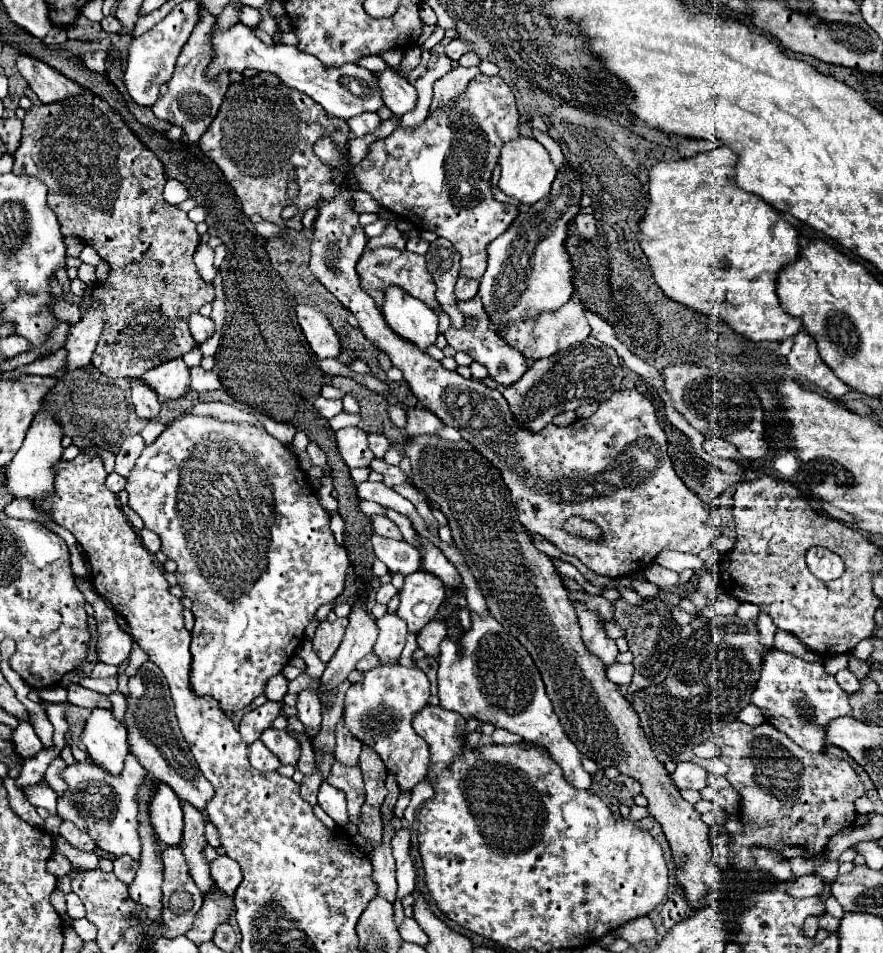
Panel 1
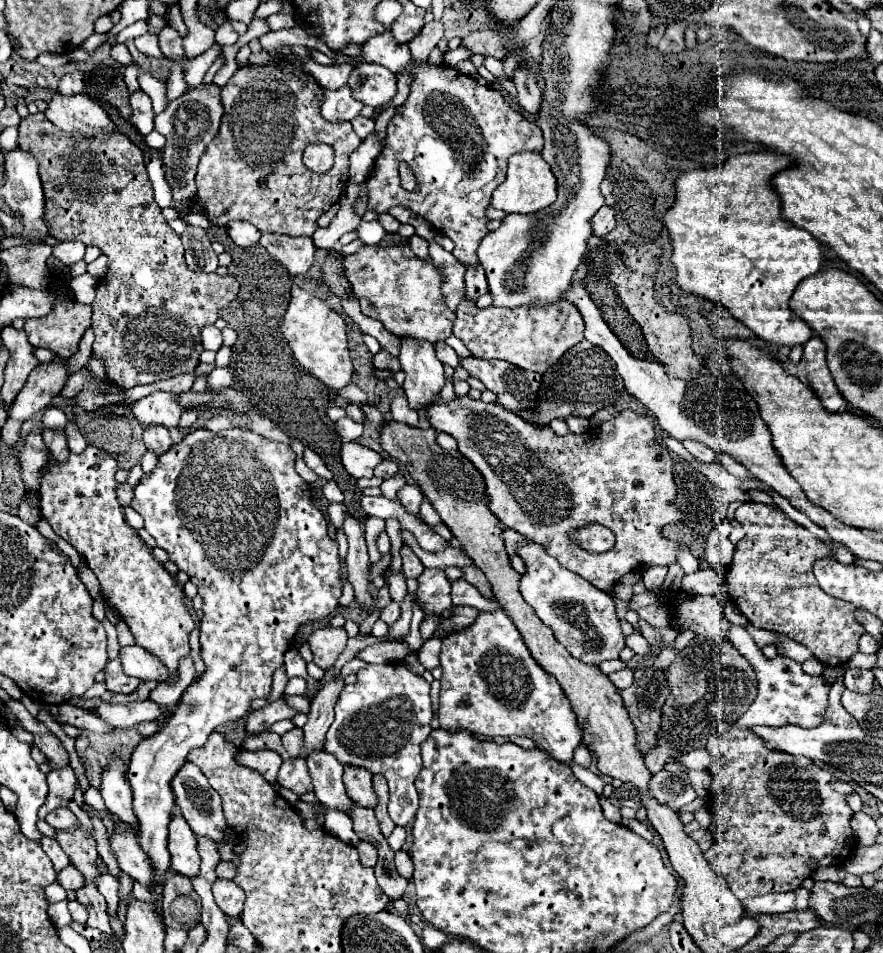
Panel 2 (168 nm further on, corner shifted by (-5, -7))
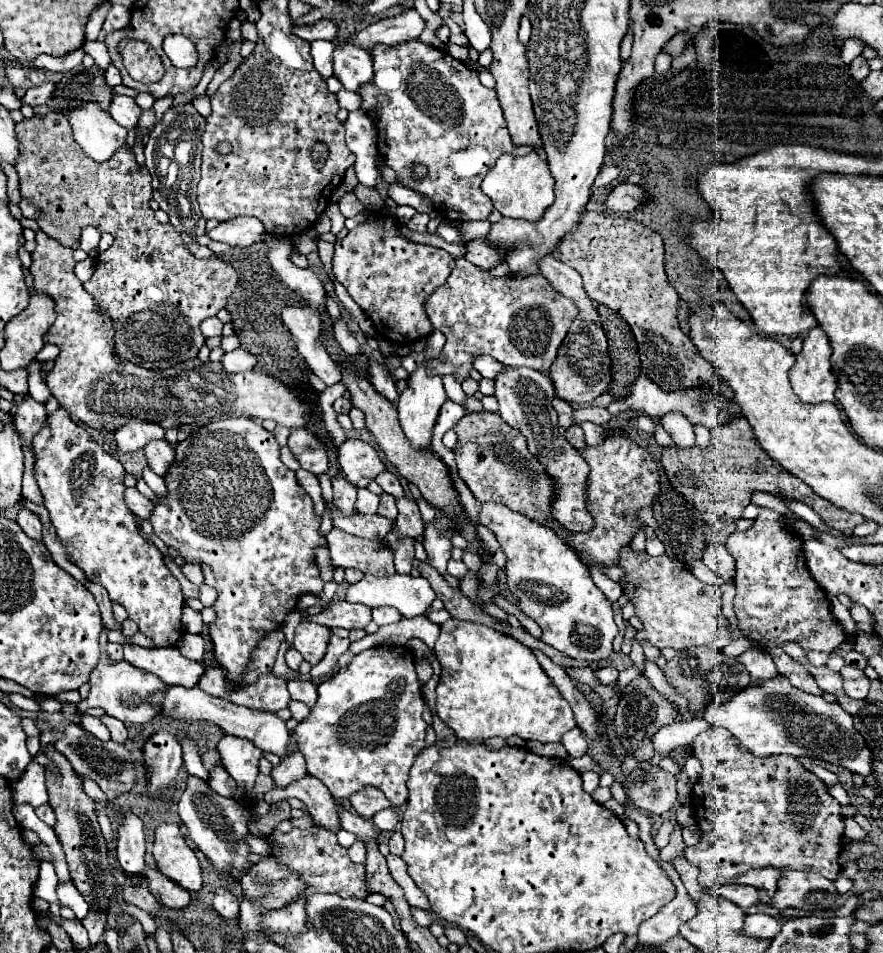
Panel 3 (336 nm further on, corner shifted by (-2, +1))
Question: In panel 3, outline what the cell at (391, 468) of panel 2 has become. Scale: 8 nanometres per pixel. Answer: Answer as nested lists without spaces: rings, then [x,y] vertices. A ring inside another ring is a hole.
[[[381,472],[381,476],[377,476],[377,480],[375,480],[387,494],[391,494],[395,500],[399,500],[399,498],[403,498],[405,496],[405,492],[403,492],[403,488],[401,488],[401,484],[399,484],[399,478],[395,476],[395,474],[391,474],[391,472]]]

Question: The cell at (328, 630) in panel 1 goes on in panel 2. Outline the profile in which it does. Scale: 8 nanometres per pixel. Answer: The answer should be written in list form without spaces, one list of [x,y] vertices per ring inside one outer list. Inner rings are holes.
[[[326,626],[326,628],[314,630],[312,636],[308,638],[308,642],[310,642],[310,650],[314,654],[314,662],[322,670],[328,670],[336,662],[336,658],[342,654],[342,650],[346,648],[348,634],[344,628]]]

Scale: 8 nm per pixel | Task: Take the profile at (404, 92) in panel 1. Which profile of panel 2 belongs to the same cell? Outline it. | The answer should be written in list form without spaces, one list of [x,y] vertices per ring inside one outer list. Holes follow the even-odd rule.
[[[360,64],[354,66],[348,86],[352,86],[364,104],[380,108],[390,104],[396,96],[396,74],[378,64]]]

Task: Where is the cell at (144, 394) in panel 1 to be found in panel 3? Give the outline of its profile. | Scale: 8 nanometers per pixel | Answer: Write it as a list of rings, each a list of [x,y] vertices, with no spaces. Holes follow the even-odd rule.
[[[153,440],[153,444],[147,444],[147,446],[143,448],[143,452],[145,452],[145,458],[147,458],[147,462],[149,462],[149,468],[151,468],[157,476],[165,478],[169,466],[171,466],[173,460],[175,460],[175,450],[173,450],[173,446],[171,446],[167,440]]]

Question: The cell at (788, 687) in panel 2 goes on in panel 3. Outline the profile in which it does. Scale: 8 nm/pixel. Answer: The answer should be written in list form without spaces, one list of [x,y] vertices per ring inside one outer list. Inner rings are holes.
[[[695,718],[693,722],[673,722],[673,724],[657,730],[657,734],[653,734],[653,738],[651,738],[651,744],[655,748],[655,754],[667,754],[675,746],[691,744],[695,740],[695,736],[705,732],[707,728],[709,728],[709,724],[705,724],[701,718]]]

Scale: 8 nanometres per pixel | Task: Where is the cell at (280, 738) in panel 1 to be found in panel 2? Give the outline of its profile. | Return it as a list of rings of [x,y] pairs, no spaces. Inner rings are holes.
[[[288,758],[288,760],[284,760],[284,764],[282,764],[280,772],[278,772],[278,784],[294,790],[296,794],[312,790],[306,760],[304,758]]]

